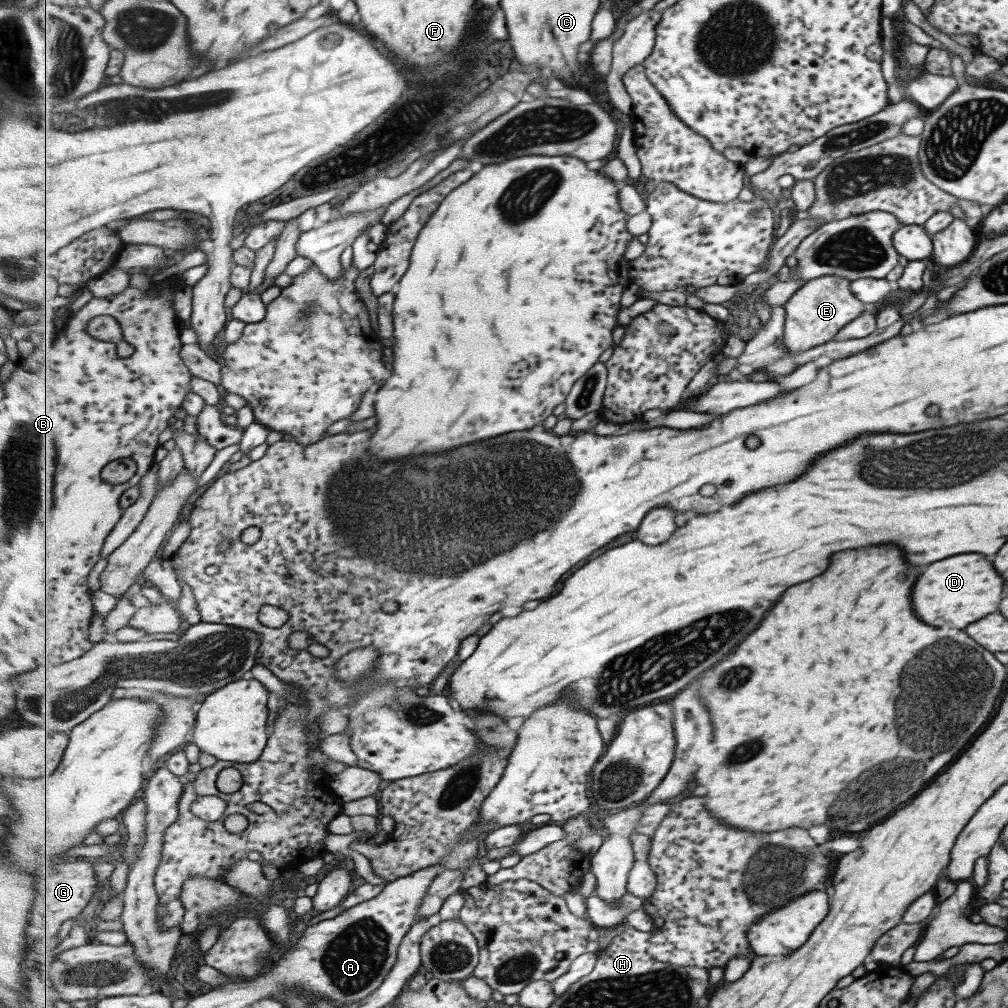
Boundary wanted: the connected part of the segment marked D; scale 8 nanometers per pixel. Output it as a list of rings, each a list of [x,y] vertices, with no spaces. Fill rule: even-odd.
[[[955,554],[939,562],[929,564],[919,582],[915,582],[911,592],[911,606],[921,622],[931,626],[955,626],[965,628],[967,624],[983,618],[997,610],[1003,592],[1003,578],[995,572],[991,562],[983,554]]]

